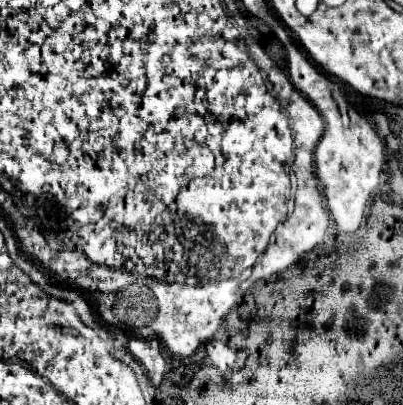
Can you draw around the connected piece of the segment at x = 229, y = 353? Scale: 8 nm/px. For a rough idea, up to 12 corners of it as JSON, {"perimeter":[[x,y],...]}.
{"perimeter":[[213,339],[205,345],[211,365],[227,371],[235,363],[235,351]]}

